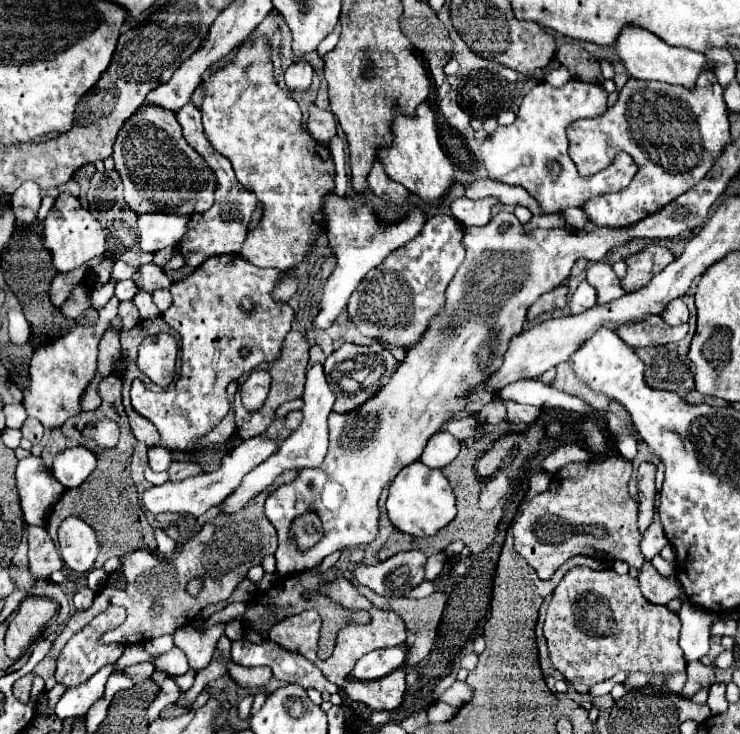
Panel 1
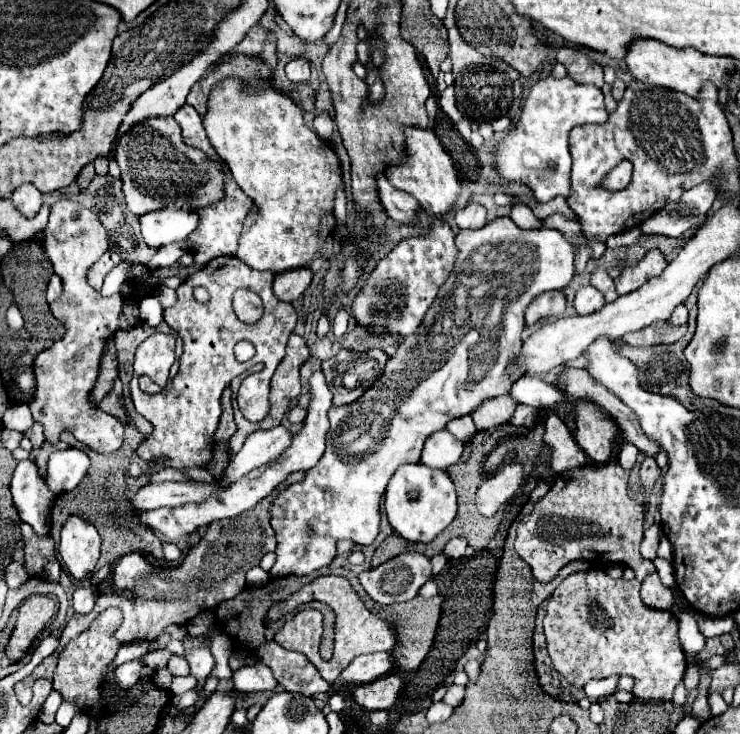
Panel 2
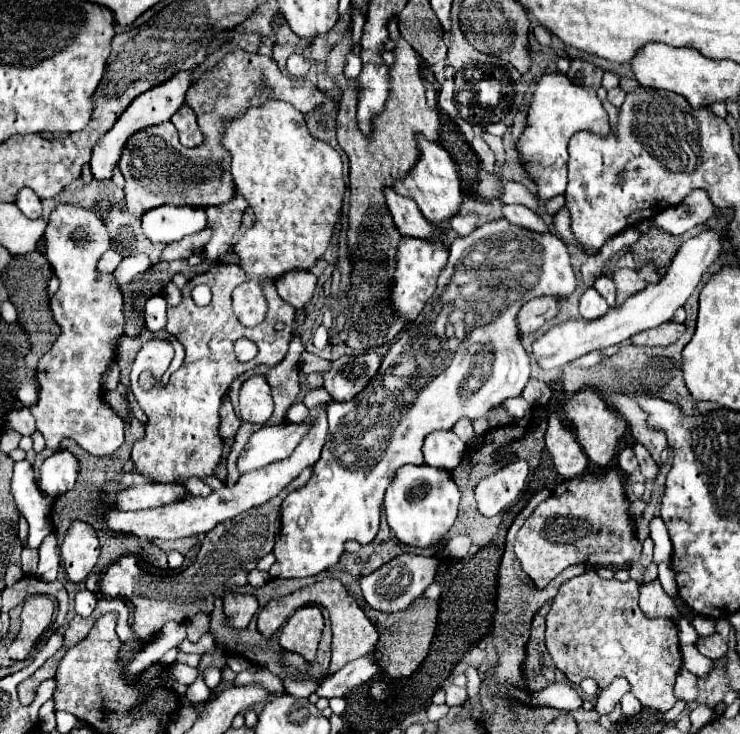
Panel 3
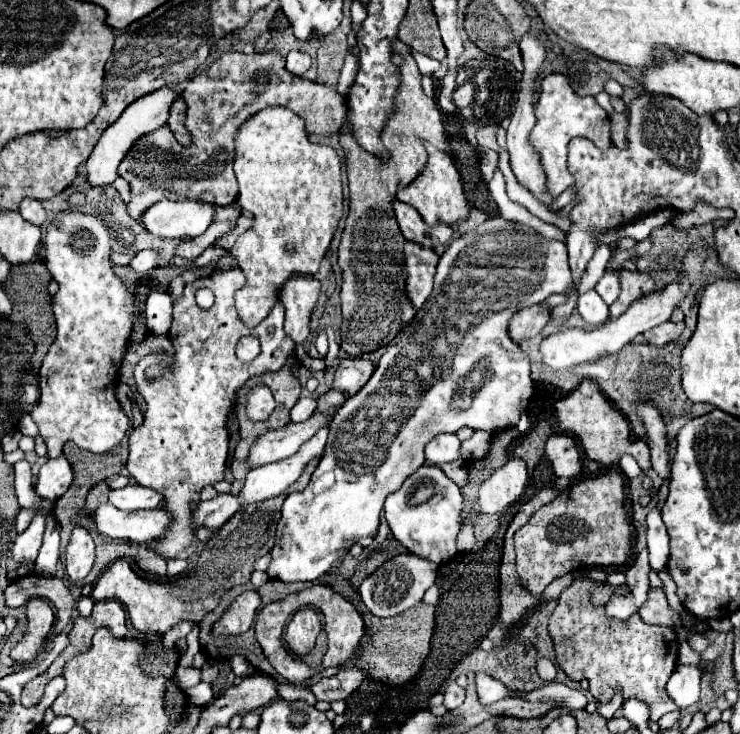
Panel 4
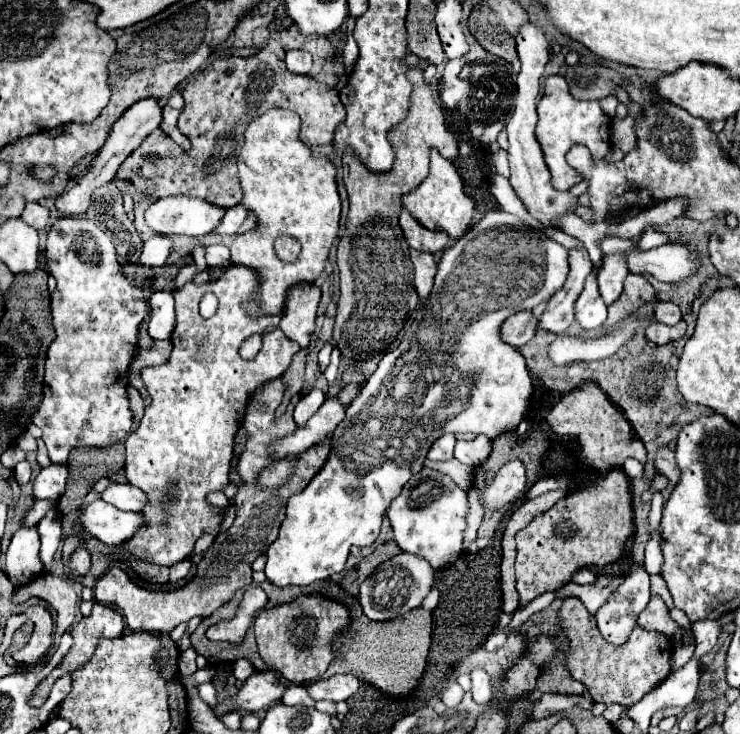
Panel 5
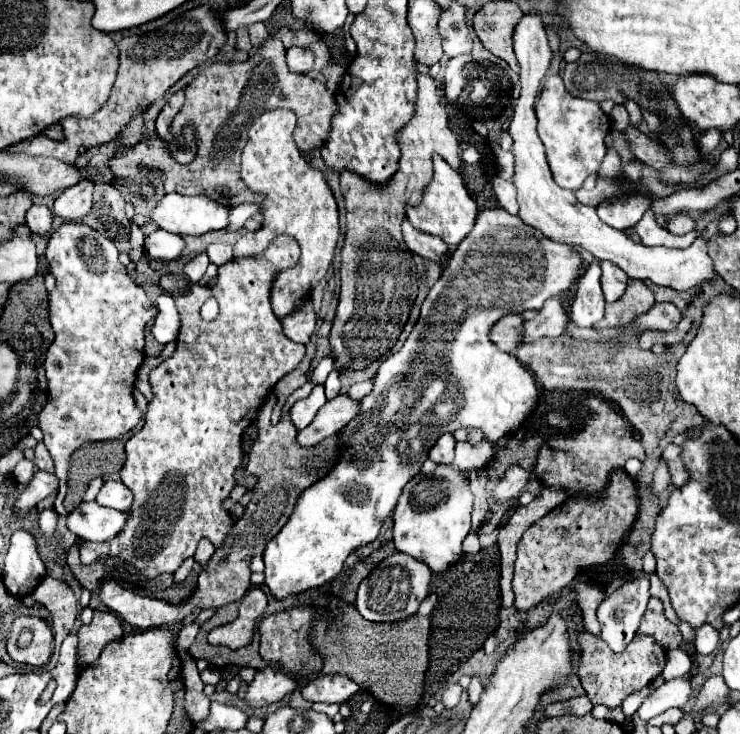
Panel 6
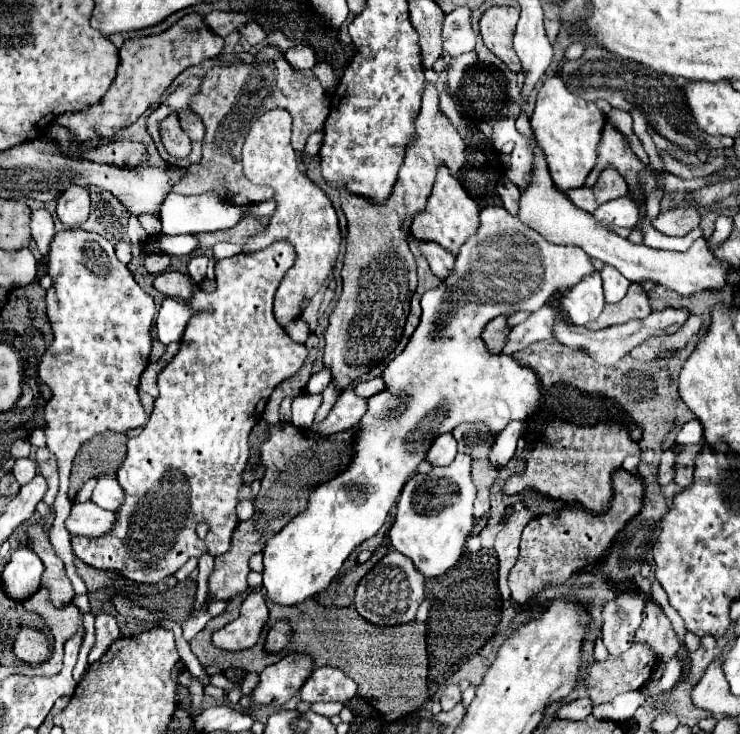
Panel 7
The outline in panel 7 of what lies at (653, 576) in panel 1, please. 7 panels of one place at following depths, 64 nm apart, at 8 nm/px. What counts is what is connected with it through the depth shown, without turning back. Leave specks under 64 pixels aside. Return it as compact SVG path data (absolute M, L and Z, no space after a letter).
M650 600L646 604L644 610L644 622L638 628L634 640L636 642L648 642L648 646L652 646L656 658L660 658L660 662L670 660L678 650L680 650L680 640L676 636L676 632L672 630L670 620L664 616L660 604L656 604L654 600Z

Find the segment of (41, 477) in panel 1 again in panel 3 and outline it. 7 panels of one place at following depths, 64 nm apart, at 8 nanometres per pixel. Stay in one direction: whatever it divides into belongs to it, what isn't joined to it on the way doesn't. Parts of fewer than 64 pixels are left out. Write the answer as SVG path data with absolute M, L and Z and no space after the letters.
M22 460L14 466L14 478L12 478L12 496L16 500L16 508L30 524L28 542L24 546L38 548L42 540L52 532L52 504L54 500L46 496L34 478L32 464Z

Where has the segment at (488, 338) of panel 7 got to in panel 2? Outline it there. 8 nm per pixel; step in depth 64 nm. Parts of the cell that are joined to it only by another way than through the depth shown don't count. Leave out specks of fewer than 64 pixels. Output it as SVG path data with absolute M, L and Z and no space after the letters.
M552 290L544 292L538 298L532 300L532 304L526 310L526 324L536 324L538 320L546 316L560 316L566 310L566 298L564 290Z

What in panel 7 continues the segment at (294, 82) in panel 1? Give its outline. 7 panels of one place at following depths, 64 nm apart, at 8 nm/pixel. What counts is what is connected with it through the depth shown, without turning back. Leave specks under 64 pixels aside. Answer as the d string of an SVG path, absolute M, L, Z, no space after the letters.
M294 46L294 48L284 52L284 58L296 70L312 70L316 64L316 56L314 56L314 50L310 46Z

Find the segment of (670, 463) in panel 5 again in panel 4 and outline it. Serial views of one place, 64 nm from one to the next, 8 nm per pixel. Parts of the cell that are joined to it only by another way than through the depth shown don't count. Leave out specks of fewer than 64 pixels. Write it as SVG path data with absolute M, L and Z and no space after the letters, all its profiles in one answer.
M634 404L636 416L638 420L644 424L646 428L646 436L648 436L648 446L652 452L652 468L662 476L662 478L670 478L670 470L668 470L668 454L666 454L666 446L668 446L668 436L666 436L666 426L662 422L662 418L658 416L658 412L646 404Z

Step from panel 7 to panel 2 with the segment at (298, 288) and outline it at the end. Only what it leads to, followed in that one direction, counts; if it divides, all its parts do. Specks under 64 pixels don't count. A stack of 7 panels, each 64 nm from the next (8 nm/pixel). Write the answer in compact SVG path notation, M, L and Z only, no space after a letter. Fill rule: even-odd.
M228 76L228 78L220 80L220 82L212 88L212 92L210 92L210 96L208 96L208 110L206 110L204 118L202 118L202 122L204 122L204 130L206 130L208 140L210 140L210 144L214 146L214 150L218 152L220 158L224 158L224 160L228 162L228 166L230 166L230 170L232 170L232 176L234 176L234 180L238 182L238 186L240 186L240 188L254 200L254 204L258 206L256 224L254 224L246 234L242 234L236 256L238 256L244 264L248 264L248 266L252 266L252 268L256 268L256 270L270 270L270 272L274 272L274 274L276 274L276 272L284 272L284 270L294 270L294 268L306 266L306 262L310 262L310 260L314 258L314 254L320 250L320 246L324 244L326 236L330 236L330 232L332 232L332 228L334 228L334 192L336 192L336 188L340 186L340 160L338 160L338 156L334 154L334 150L332 150L324 140L320 140L320 138L304 124L302 110L300 110L286 94L282 94L278 88L274 88L268 80L258 80L252 90L244 90L240 78L236 78L236 76ZM238 290L234 294L234 310L236 316L244 322L256 322L262 314L262 302L250 290Z

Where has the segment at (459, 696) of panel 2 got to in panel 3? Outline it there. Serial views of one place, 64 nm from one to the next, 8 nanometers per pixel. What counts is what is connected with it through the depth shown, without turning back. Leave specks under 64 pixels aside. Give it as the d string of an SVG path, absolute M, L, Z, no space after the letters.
M448 686L446 688L446 704L448 706L462 706L466 702L466 688L458 688L458 686Z

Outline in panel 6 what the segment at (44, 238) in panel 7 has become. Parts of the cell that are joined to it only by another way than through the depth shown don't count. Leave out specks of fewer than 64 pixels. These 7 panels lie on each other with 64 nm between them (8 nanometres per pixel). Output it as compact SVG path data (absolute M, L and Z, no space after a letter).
M30 206L30 210L26 212L26 226L34 232L34 234L46 234L50 232L52 226L52 210L46 206Z

